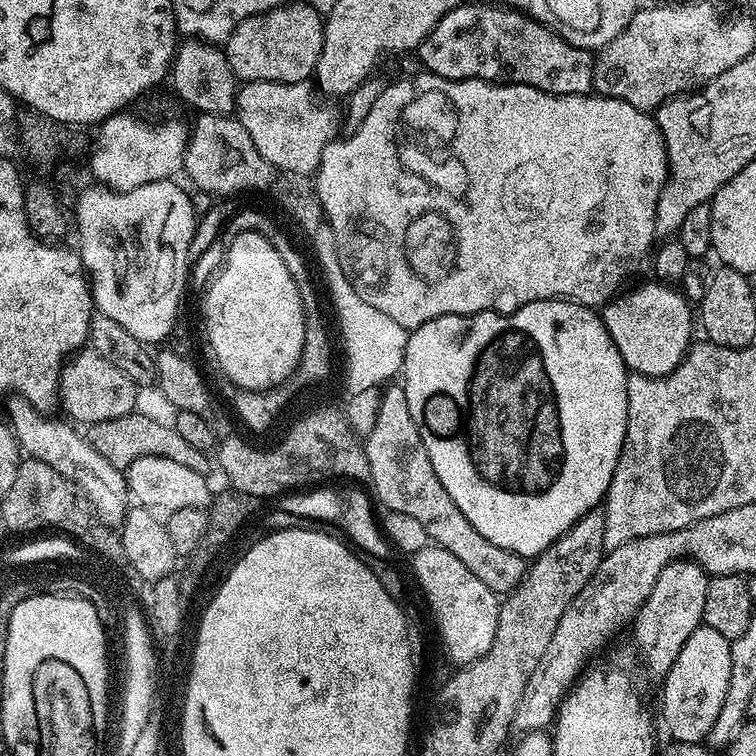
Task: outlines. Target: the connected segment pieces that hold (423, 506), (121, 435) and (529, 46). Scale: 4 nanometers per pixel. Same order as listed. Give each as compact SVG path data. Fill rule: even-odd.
M389 383L381 391L378 418L362 445L369 459L370 486L376 491L375 499L380 499L387 511L410 514L410 518L426 529L431 543L450 550L450 554L454 554L454 558L458 558L458 562L462 562L478 582L490 586L492 592L507 594L519 586L526 571L525 557L490 542L490 538L482 538L482 534L474 530L470 518L454 506L454 498L450 498L450 494L446 494L446 486L438 482L438 474L434 474L434 462L430 462L430 454L426 454L422 434L418 434L418 426L414 426L414 418L410 418L410 405L406 403L403 383Z
M131 412L124 415L122 418L107 419L106 422L100 422L89 425L86 432L86 437L90 445L94 446L98 454L102 454L108 462L114 467L121 470L126 470L128 466L136 461L140 457L164 457L172 462L181 463L182 466L189 467L190 470L194 470L195 473L202 473L205 476L209 475L210 464L212 468L212 462L208 460L209 455L205 452L200 452L190 445L183 437L178 434L176 428L173 425L168 425L150 418L144 414L138 414L139 412Z
M462 2L442 17L419 46L423 71L447 80L521 84L555 96L586 96L593 91L594 56L589 49L566 42L525 12L496 4Z

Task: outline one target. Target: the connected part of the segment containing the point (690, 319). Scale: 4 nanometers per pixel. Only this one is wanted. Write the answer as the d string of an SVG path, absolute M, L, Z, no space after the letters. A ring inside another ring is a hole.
M651 282L652 284L644 284L641 288L633 290L629 296L625 294L617 295L615 298L608 301L607 304L603 305L602 308L602 319L606 330L610 334L610 338L614 342L614 346L618 346L618 354L622 354L624 359L624 367L631 370L632 372L641 372L643 376L668 376L676 367L679 366L681 360L684 358L685 352L688 351L690 345L693 343L694 337L692 337L692 324L694 328L694 308L693 305L687 300L683 292L680 291L679 287L673 286L668 282Z

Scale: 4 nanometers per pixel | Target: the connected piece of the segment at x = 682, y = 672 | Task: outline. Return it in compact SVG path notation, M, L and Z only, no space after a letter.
M701 626L686 638L678 658L674 658L674 666L670 666L662 681L664 697L660 700L660 708L673 741L687 744L707 741L714 722L718 722L718 714L722 714L722 702L726 702L731 657L732 641L722 638L718 630Z

